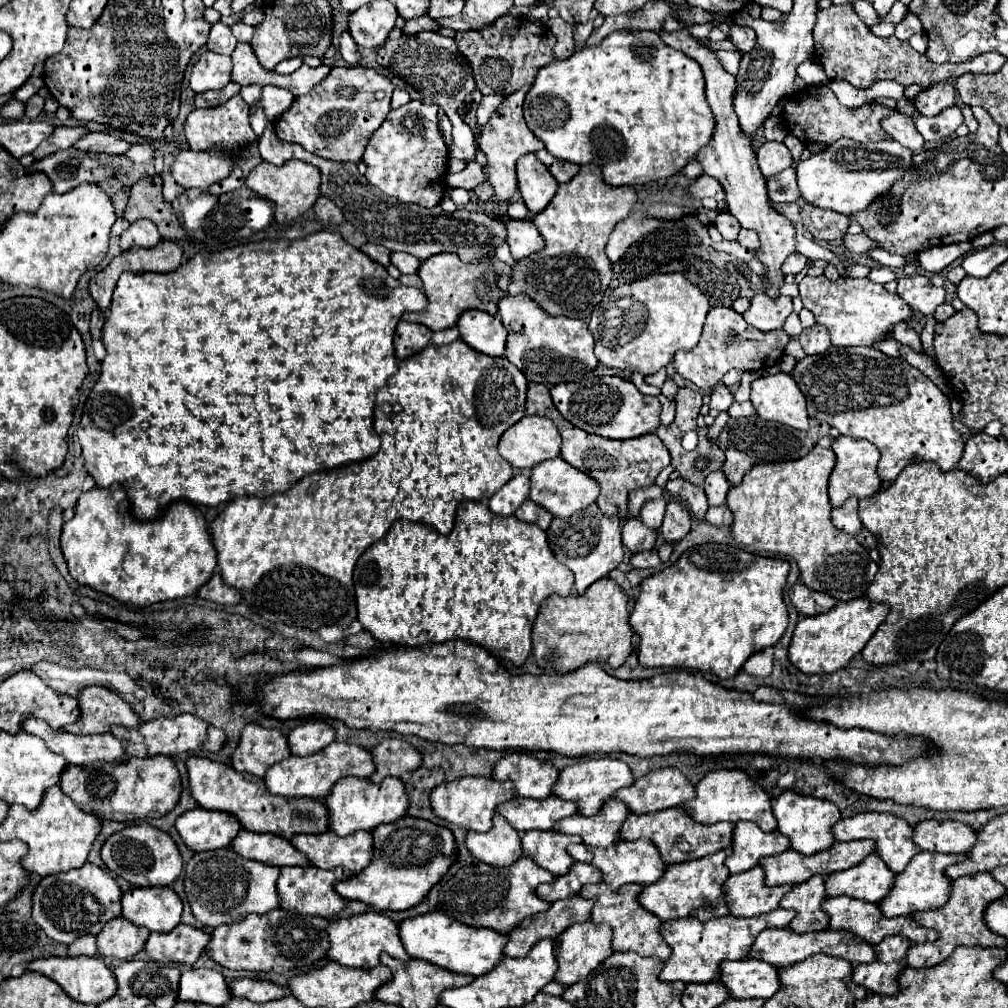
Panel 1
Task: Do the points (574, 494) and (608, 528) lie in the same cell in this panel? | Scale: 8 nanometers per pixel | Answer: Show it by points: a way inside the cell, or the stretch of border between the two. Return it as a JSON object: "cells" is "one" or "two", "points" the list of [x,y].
{"cells":"two","points":[[554,517],[569,517],[596,502]]}

